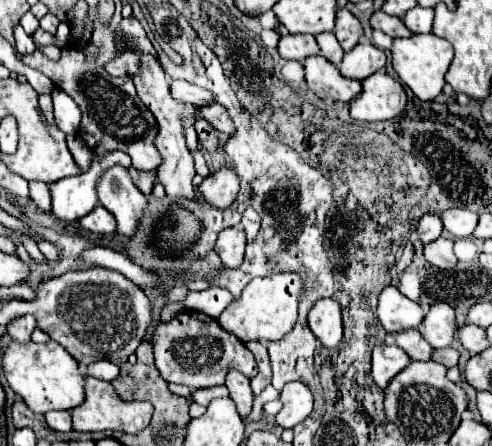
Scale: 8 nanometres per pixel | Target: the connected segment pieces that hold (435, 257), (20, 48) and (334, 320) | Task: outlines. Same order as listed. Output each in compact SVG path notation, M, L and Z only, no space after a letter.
M438 237L436 241L424 245L424 257L428 263L436 265L438 269L454 269L456 265L456 255L454 255L454 249L452 249L454 241L452 239L446 239L446 237Z
M20 25L14 27L14 39L16 39L16 51L20 55L28 55L28 53L34 53L36 51L34 41L30 39L30 35L26 35L26 31Z
M320 299L308 311L308 325L324 347L336 347L342 339L340 307L334 299Z

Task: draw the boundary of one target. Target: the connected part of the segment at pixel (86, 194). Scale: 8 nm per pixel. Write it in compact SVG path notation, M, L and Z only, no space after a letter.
M108 151L104 155L94 153L90 169L86 173L60 179L60 183L52 183L52 213L60 221L70 223L88 215L98 205L96 185L100 177L114 165L130 167L128 155L124 151Z

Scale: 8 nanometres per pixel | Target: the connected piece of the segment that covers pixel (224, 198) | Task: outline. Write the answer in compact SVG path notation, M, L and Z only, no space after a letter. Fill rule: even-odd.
M222 167L216 173L208 175L198 189L202 191L204 199L210 205L214 205L218 209L224 209L236 199L238 191L240 191L240 179L238 179L234 169Z

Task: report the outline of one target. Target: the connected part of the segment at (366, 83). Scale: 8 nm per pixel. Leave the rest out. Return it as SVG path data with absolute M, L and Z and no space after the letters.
M376 71L362 81L362 93L350 101L354 121L386 121L400 115L406 107L406 91L384 71Z

